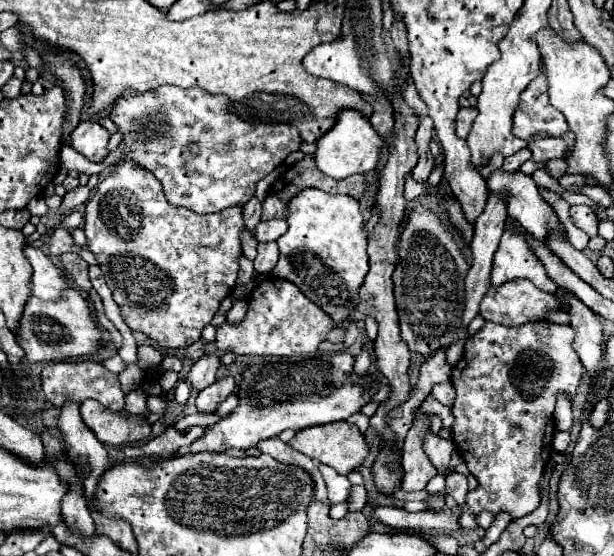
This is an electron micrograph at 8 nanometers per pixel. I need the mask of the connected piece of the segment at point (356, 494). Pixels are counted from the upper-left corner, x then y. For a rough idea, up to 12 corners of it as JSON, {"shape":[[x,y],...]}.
{"shape":[[352,487],[348,501],[350,511],[362,511],[366,489]]}

